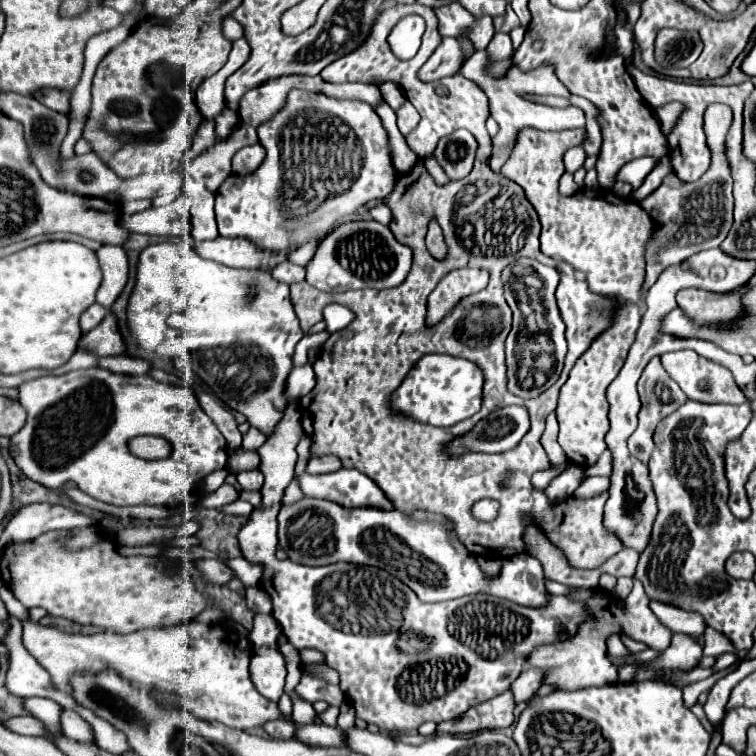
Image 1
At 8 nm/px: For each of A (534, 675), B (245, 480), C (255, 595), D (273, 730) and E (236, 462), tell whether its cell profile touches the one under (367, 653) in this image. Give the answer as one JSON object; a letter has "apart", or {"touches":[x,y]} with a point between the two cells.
{"A":{"touches":[516,677]},"B":{"touches":[263,477]},"C":{"touches":[268,596]},"D":"apart","E":{"touches":[259,457]}}

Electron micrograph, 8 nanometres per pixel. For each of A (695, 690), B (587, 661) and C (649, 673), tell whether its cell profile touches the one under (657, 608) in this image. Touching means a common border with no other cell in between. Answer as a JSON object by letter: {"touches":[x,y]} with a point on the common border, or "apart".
{"A":"apart","B":{"touches":[658,618]},"C":{"touches":[686,634]}}

